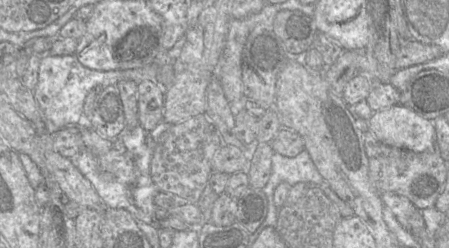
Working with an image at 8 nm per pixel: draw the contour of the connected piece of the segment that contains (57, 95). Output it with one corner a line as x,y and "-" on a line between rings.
49,55
42,57
39,65
38,83
33,90
44,119
53,128
76,126
83,121
83,107
86,96
95,88
105,88
123,80
139,83
144,80
157,81
159,65
152,63
139,69
101,71
85,67
75,55

